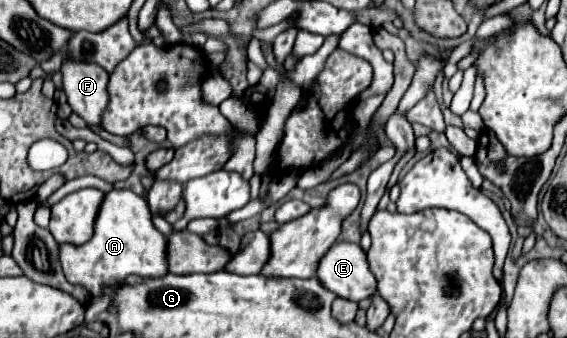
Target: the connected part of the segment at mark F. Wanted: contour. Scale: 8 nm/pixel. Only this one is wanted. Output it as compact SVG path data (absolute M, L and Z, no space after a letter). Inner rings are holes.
M64 58L64 92L74 114L88 126L102 128L102 114L108 108L108 72L94 64L82 64Z

